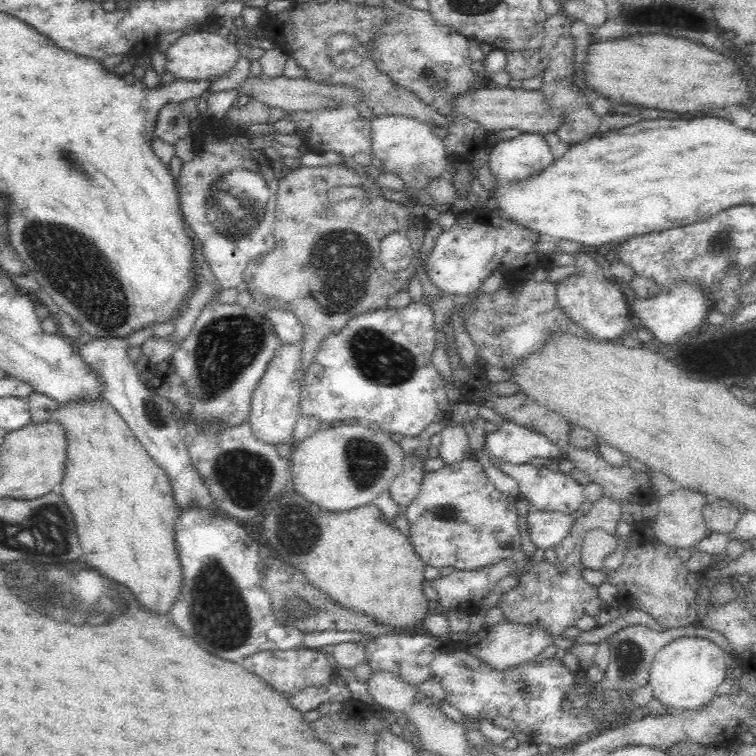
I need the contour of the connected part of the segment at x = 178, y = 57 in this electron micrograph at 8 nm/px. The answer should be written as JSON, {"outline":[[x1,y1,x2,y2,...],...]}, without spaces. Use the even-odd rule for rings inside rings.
{"outline":[[202,28,202,32,188,32,180,36,166,50,166,70,172,72,172,76,178,80,206,80,232,70,238,58,240,54,236,46,230,40,226,40,222,32,210,32]]}

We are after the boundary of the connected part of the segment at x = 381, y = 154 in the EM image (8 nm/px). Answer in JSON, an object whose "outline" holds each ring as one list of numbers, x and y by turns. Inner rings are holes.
{"outline":[[376,116,370,126,370,156,378,158,384,164,384,170,396,174,408,188,424,188,426,182,438,174,446,174,450,158,444,150,442,140,434,134,430,124,424,124,408,116]]}

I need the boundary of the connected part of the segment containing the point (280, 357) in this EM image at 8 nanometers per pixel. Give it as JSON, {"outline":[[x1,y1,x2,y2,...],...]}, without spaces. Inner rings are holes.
{"outline":[[294,344,280,346,276,350,276,356,270,362,266,374,262,376,260,384,254,390,252,410,250,410,250,430,252,430,252,438,256,442,264,442,270,446,294,444,296,422,302,418,302,412,300,412,300,390,302,390,302,386,298,384,302,348,304,348,302,344,300,346,294,346]]}

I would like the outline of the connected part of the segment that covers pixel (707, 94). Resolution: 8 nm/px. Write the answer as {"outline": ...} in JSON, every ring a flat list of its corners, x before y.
{"outline":[[664,34,596,42,588,46,588,56,578,64,576,78,584,90,592,88,596,94,602,92,612,102,670,112,708,112,698,106,736,106,750,98,748,82,742,78,740,66,736,68,732,60,722,56,722,64,712,64,712,50]]}

